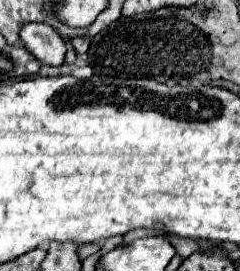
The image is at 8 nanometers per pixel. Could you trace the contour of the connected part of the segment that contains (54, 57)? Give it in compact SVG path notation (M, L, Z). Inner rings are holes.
M28 23L20 29L20 39L42 65L58 67L64 63L66 43L54 27L46 23Z

